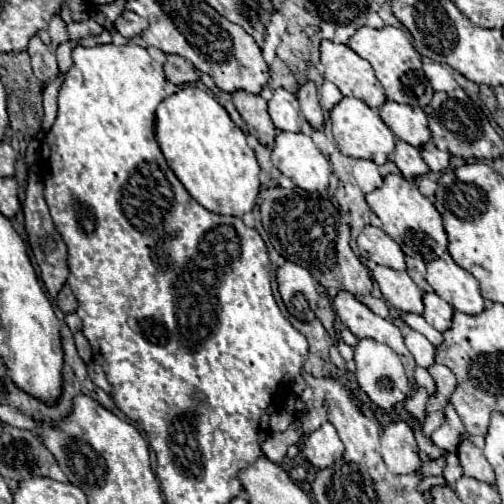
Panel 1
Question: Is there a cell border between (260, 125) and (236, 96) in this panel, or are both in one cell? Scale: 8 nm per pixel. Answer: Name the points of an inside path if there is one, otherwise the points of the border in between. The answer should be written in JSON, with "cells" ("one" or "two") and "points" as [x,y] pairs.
{"cells":"one","points":[[252,110]]}

